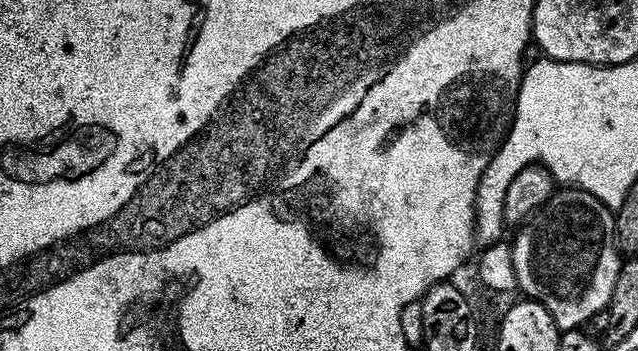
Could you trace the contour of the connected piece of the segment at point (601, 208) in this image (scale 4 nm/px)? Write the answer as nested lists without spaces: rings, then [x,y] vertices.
[[[560,188],[515,234],[516,239],[511,239],[510,245],[519,293],[524,293],[521,295],[525,299],[542,303],[550,312],[557,330],[581,329],[595,314],[603,315],[607,311],[618,280],[622,251],[616,240],[616,215],[606,204],[585,190]]]

